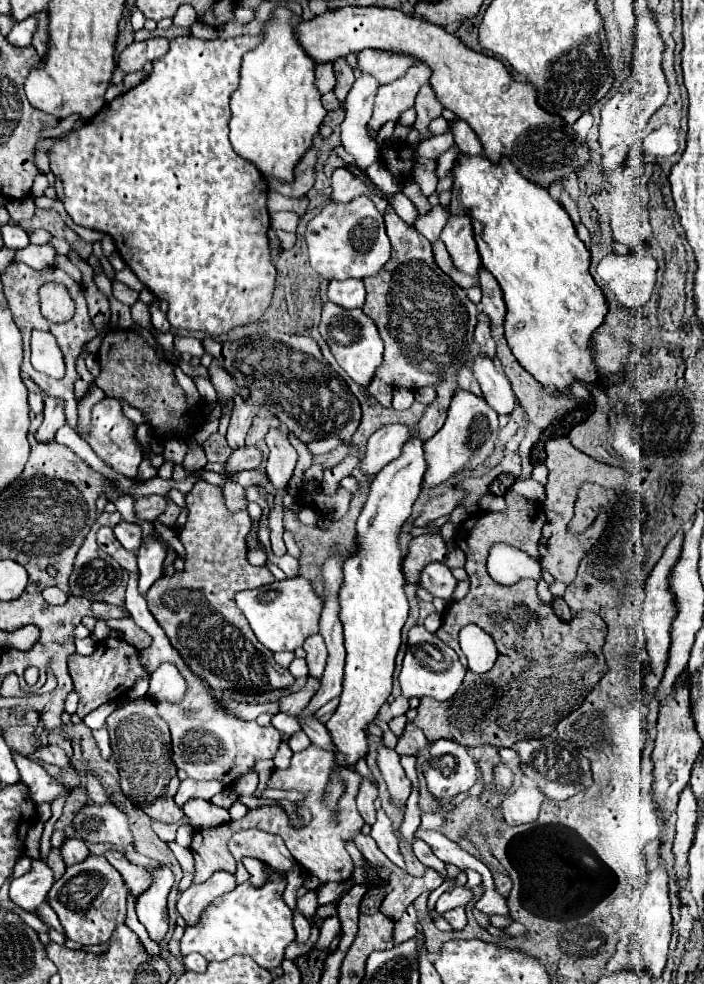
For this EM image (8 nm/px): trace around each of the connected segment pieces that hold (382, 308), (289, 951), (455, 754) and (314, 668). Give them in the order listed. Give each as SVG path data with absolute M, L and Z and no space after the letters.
M388 205L384 221L392 243L392 257L378 275L364 279L366 303L362 307L378 325L386 347L376 377L392 387L406 387L410 391L434 387L450 375L456 375L464 365L474 341L478 307L466 297L462 287L438 269L430 241L412 225L404 223L392 205Z
M312 926L309 939L302 945L297 944L296 941L290 943L285 949L284 959L293 959L310 951L310 949L313 947L313 945L318 939L320 929L321 927Z
M438 739L432 743L432 763L428 761L424 777L436 799L450 799L476 783L478 765L460 743Z
M320 633L312 635L310 639L304 641L304 649L306 649L306 661L308 661L308 675L314 679L322 677L322 671L326 667L326 647L324 647L324 639Z

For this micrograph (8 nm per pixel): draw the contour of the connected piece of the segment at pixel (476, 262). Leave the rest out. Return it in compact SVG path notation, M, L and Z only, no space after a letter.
M448 213L448 223L442 229L440 239L444 241L454 265L472 277L478 277L478 269L482 267L482 261L478 255L474 229L472 229L472 221L468 219L468 215Z

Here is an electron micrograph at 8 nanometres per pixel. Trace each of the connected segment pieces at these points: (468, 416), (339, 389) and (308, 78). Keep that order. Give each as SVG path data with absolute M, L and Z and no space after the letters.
M458 389L448 407L446 423L432 439L424 443L424 457L428 463L428 469L424 473L424 485L436 487L454 473L474 469L476 465L484 463L484 459L494 451L496 437L498 437L498 415L492 411L492 407L488 407L488 403L484 403L482 397Z
M268 331L240 341L216 341L206 337L202 345L206 353L220 359L222 367L234 375L240 387L250 389L248 401L242 397L234 401L234 413L226 433L226 441L232 449L244 447L244 437L256 415L256 405L260 403L270 405L274 417L304 443L328 437L338 437L346 443L356 431L360 423L360 403L346 381L322 357L314 339Z
M278 7L264 29L264 41L248 51L242 61L242 77L240 87L230 99L232 119L230 119L230 143L234 151L250 161L266 179L280 179L280 183L294 181L294 167L302 159L302 155L310 149L314 135L318 133L320 123L326 117L326 109L322 107L320 93L316 93L314 85L314 61L304 53L304 49L296 43L294 35L296 19L286 7Z

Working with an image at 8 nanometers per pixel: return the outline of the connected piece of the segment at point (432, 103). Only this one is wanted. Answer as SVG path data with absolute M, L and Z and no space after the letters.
M428 83L420 89L420 93L418 93L418 97L416 97L414 109L418 111L418 117L416 117L416 121L414 121L412 127L420 131L420 141L430 139L432 135L428 133L428 125L430 125L430 121L432 121L434 117L440 117L440 113L442 113L444 107L442 107L442 103L438 101L434 89L432 89Z

